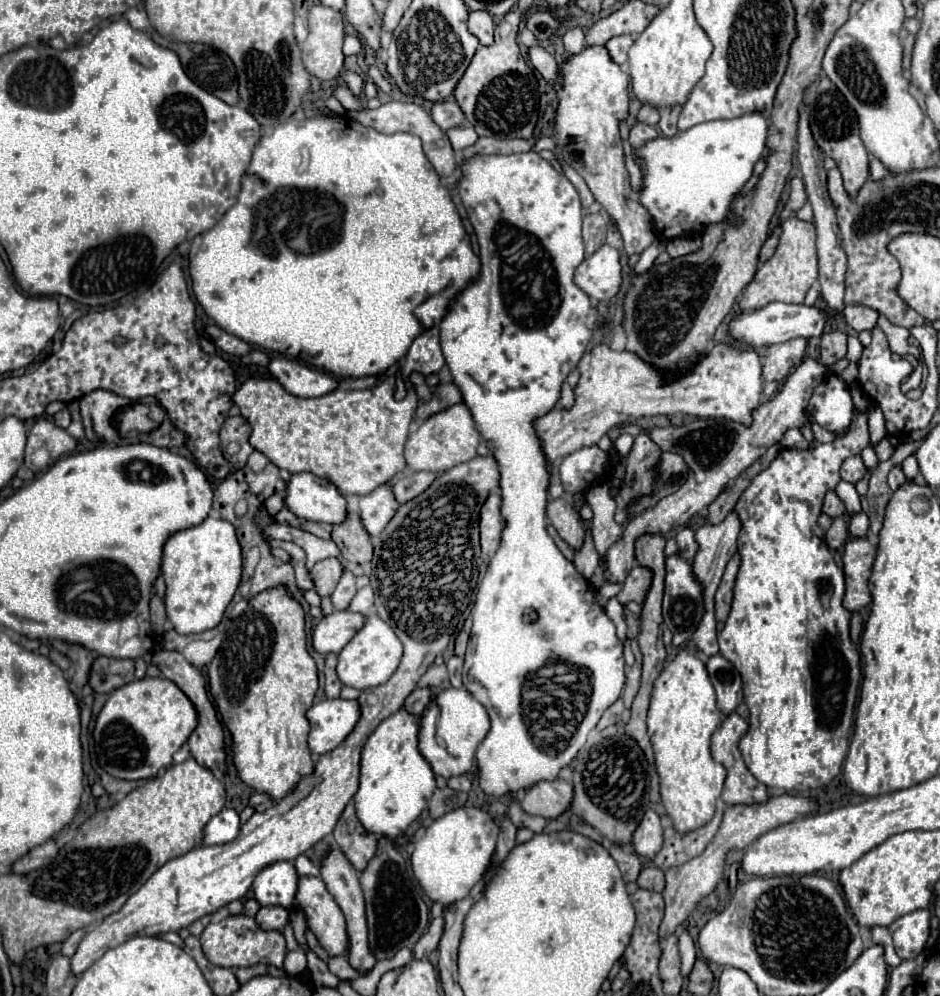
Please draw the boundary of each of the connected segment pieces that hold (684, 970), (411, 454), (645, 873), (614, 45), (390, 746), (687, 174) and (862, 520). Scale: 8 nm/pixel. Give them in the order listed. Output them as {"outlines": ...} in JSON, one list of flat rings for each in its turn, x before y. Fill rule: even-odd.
{"outlines":[[[683,930,679,934,679,954,681,954,681,974,685,978,689,978,693,964,695,964,695,946,693,946,693,938,689,936,687,930]],[[455,404,431,418,427,418,419,430,409,434,405,442,405,462,407,468,413,472,425,470,425,472,445,472,453,466,459,466,463,462,469,462,477,456,477,444,481,436,475,430,475,422,471,418,471,412,465,404]],[[643,868,639,878,637,878,639,888,653,890,653,892,663,892,665,890,665,876,663,870,659,868]],[[615,36,605,46,607,46,609,56,613,58,613,62,625,64,627,62,627,52,629,52,631,44,633,44,633,38,631,36]],[[397,710,385,718,369,736,361,752,361,784,355,794,355,810,365,830,395,838,427,808,435,792,435,774,417,748,419,716]],[[761,112,743,114,733,120,697,124,673,138,655,138,637,154,645,160,645,190,641,202,655,220,661,238,701,234,707,224,727,218,729,204,751,178,755,162,765,152,767,120]],[[863,512,855,514,855,516,851,518,851,522,849,522,849,532,851,532,851,536,853,536,853,538,863,538,863,536,867,536,867,530,869,530,869,518,867,518]]]}

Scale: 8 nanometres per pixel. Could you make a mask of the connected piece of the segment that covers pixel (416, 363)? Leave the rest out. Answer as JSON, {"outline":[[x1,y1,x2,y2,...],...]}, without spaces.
{"outline":[[433,326,415,338,403,360,401,374,407,376,411,372,421,372,423,376,431,376,439,372,443,366,445,366,445,358,439,346,439,326]]}

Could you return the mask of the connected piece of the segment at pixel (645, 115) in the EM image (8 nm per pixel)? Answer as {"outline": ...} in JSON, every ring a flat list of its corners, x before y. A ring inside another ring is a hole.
{"outline":[[641,106,639,114,637,114,637,122,649,124,649,126,657,126,657,122,659,122,659,110,653,108,653,106]]}

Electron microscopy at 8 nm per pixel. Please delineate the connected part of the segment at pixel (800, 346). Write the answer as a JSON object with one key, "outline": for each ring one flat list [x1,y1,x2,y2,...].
{"outline":[[793,338,783,344,771,344,765,352,763,378,765,380,783,380,793,366,797,366,805,356,805,338]]}

